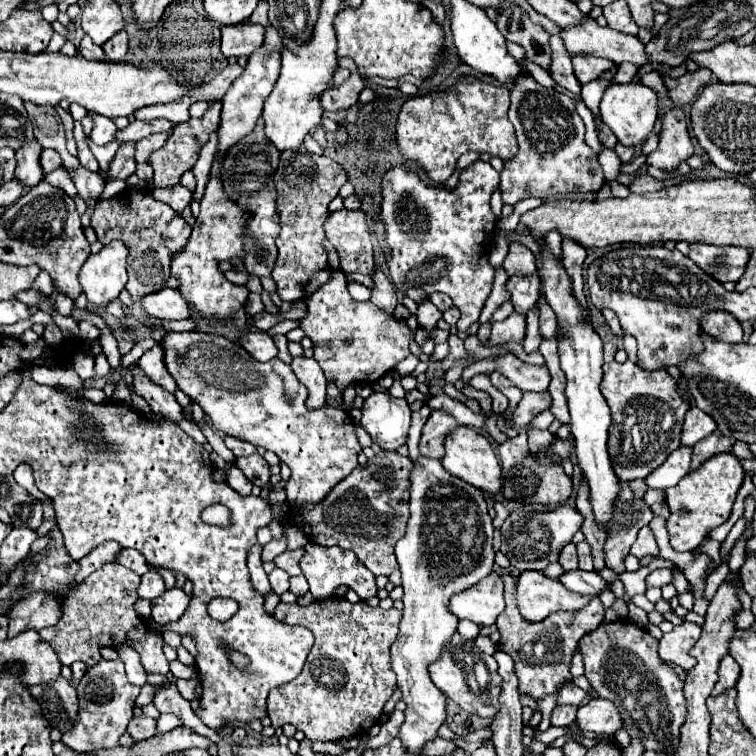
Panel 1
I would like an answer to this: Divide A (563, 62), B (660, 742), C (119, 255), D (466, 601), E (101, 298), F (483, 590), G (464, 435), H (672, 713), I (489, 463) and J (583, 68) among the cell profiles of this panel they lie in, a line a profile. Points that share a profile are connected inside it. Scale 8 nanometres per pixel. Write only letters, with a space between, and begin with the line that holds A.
A
B H
C E
D F
G I
J

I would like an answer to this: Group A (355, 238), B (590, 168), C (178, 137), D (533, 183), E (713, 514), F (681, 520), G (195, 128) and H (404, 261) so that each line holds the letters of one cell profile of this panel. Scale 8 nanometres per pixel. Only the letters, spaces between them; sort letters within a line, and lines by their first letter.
A
B D
C G
E F
H

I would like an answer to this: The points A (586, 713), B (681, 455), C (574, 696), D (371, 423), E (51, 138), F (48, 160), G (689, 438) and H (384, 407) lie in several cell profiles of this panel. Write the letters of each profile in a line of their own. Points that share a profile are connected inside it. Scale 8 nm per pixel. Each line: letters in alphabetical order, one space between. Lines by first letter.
A
B
C
D H
E
F
G

